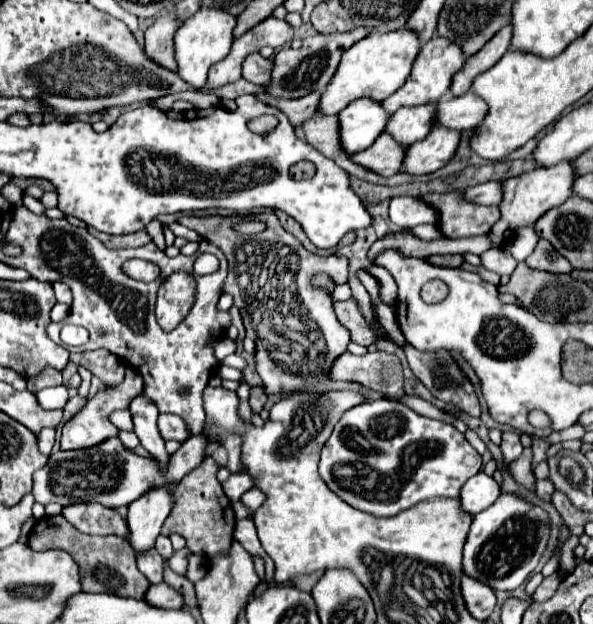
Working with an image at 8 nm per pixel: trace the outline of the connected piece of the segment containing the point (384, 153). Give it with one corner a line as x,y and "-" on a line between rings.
382,133
374,145
352,155
352,161
376,171
378,175
390,177
390,175
400,173
402,163
404,163
404,155
406,155
406,145
396,143
394,137

